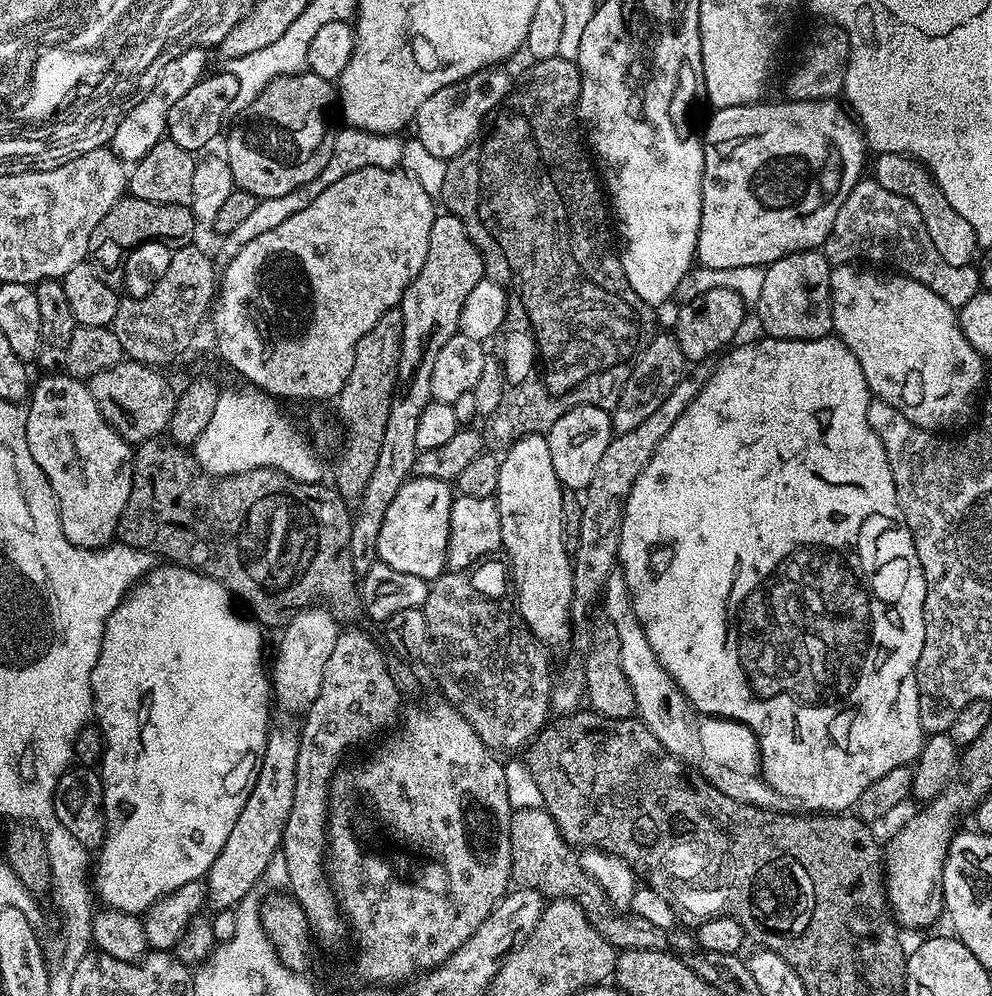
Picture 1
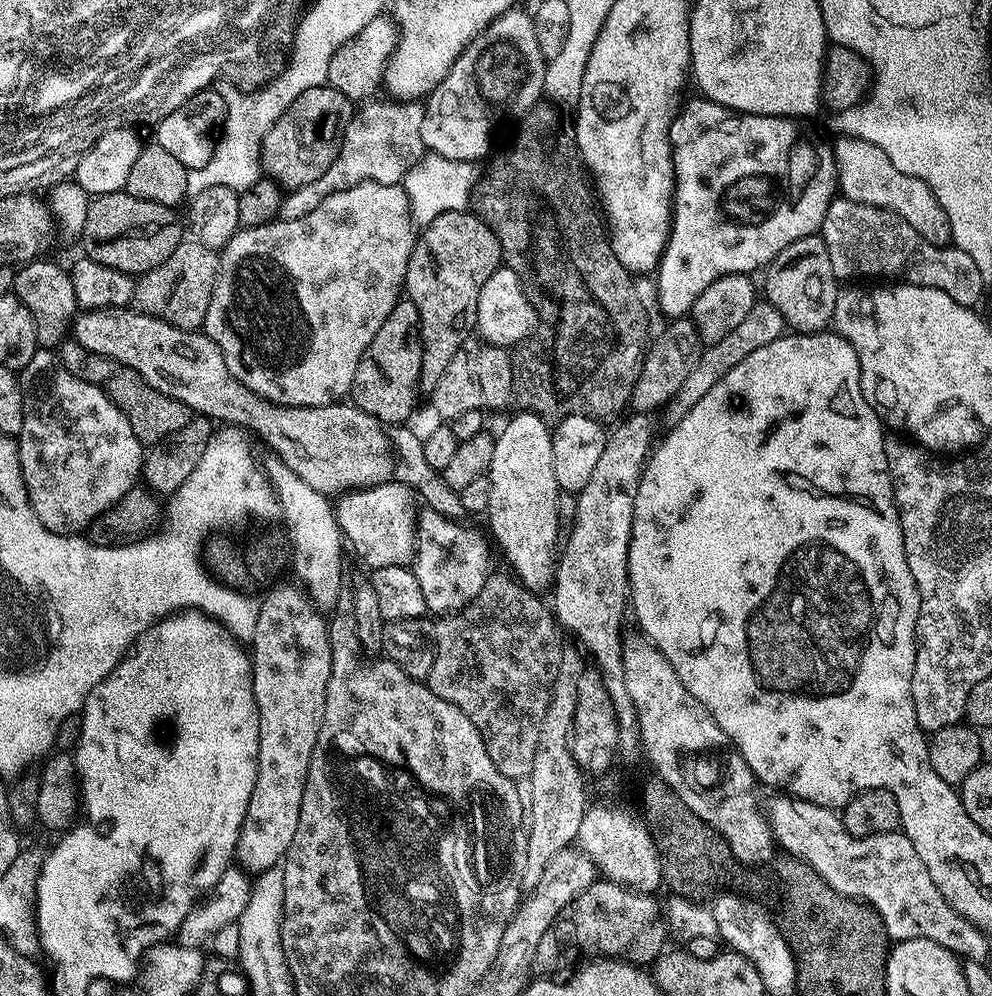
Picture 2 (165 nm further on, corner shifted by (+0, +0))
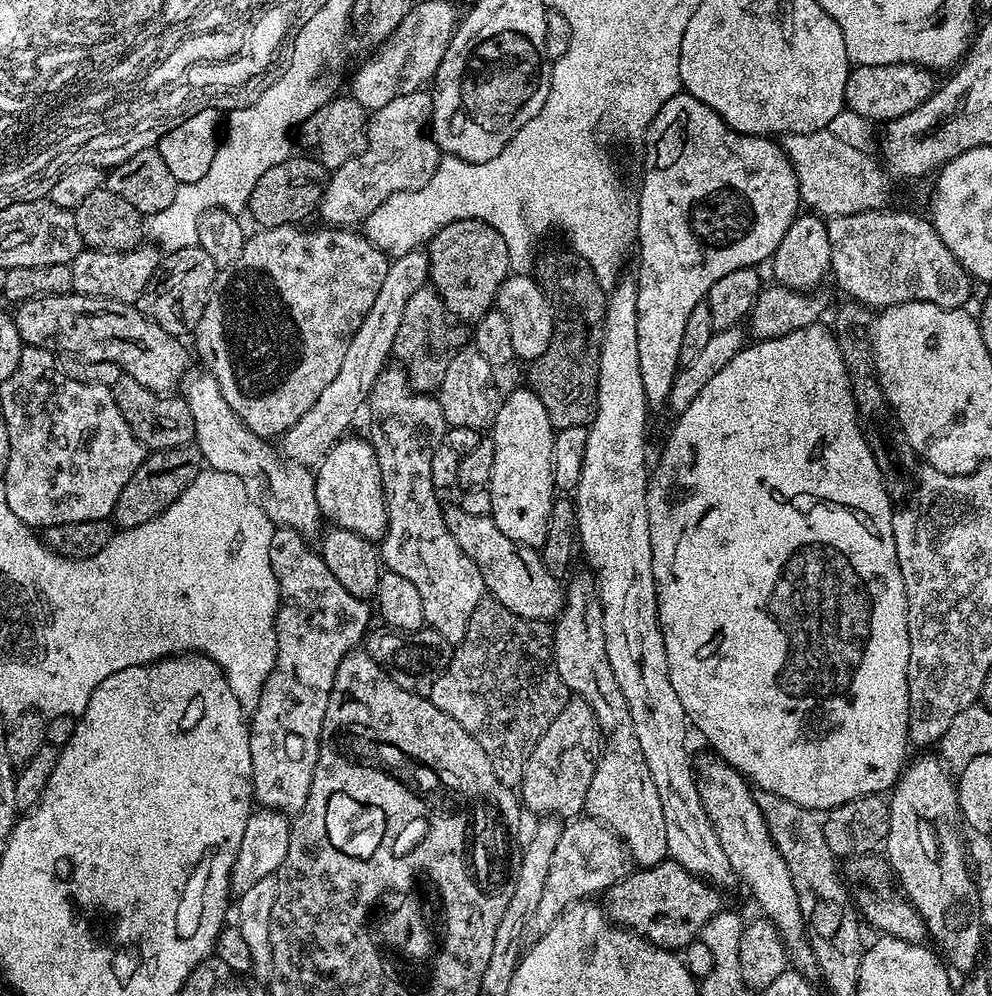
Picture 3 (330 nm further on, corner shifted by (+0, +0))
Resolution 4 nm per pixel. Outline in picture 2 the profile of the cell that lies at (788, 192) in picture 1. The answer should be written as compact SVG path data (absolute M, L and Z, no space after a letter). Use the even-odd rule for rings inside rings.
M698 98L698 100L692 100L688 105L686 104L677 111L668 131L668 140L672 144L674 195L671 197L671 219L667 240L664 243L658 267L654 272L656 300L660 303L661 310L665 312L665 317L668 318L687 317L692 311L698 294L702 294L702 290L706 290L706 286L710 286L710 282L723 276L729 276L732 272L750 274L755 268L771 264L775 256L782 254L782 250L786 250L786 246L790 246L790 242L798 242L798 238L817 235L824 221L826 210L834 199L834 158L829 151L819 152L812 145L811 138L799 128L801 125L795 119L780 116L756 116L754 113L732 111L730 108L705 98Z

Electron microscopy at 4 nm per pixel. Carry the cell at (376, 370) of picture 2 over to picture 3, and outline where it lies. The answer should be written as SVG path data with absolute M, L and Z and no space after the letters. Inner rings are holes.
M431 286L420 288L409 298L402 313L402 323L398 325L398 338L394 338L392 356L395 363L404 369L409 384L416 391L432 394L439 389L454 354L465 347L464 328L463 323L450 319L442 298Z

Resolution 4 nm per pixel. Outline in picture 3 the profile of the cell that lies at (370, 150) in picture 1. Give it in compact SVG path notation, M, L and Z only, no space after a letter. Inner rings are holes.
M427 91L401 92L394 102L386 102L377 112L371 113L368 118L368 141L362 150L362 154L352 156L350 162L342 162L342 166L331 169L323 186L323 192L318 207L318 216L328 226L360 226L386 198L390 198L399 192L418 190L434 178L442 159L440 147L436 145L430 131L432 118L432 98Z

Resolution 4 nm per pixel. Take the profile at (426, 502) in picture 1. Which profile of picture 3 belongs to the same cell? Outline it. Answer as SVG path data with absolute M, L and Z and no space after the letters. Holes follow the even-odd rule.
M353 434L345 435L337 440L323 460L315 469L316 493L318 494L318 506L321 517L325 521L331 522L337 528L345 528L362 538L373 542L384 539L384 532L388 529L388 503L384 497L384 487L382 486L382 470L378 470L378 458L371 443L367 439L359 440Z

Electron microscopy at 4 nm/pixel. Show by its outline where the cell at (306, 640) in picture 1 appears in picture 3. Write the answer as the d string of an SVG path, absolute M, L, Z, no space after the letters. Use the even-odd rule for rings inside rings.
M200 370L200 373L190 380L183 385L182 399L190 406L190 414L194 414L194 443L204 455L205 465L213 472L236 472L244 470L240 469L244 467L261 468L268 479L268 488L276 499L276 513L271 513L271 523L300 532L306 538L312 538L316 531L319 533L322 517L313 469L283 459L277 449L275 452L268 445L271 443L265 437L251 432L222 398L222 390L211 372Z

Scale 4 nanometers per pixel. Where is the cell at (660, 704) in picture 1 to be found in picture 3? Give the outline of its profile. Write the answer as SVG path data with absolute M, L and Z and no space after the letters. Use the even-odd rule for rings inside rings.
M711 759L698 768L700 801L714 826L714 834L718 834L718 842L722 842L722 850L726 850L726 858L730 858L732 871L739 879L740 876L744 879L757 906L764 911L761 913L783 936L791 967L808 979L819 979L820 969L814 958L814 950L808 945L802 910L798 906L798 894L794 894L792 875L787 862L770 838L766 818L762 818L762 810L758 810L753 785L724 760Z

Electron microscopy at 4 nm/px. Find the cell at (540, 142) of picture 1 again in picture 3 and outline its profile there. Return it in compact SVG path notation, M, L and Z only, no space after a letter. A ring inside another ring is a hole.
M548 252L534 264L534 276L552 307L554 330L546 354L526 368L526 384L546 406L553 429L587 425L596 410L600 338L604 326L606 288L579 252Z

